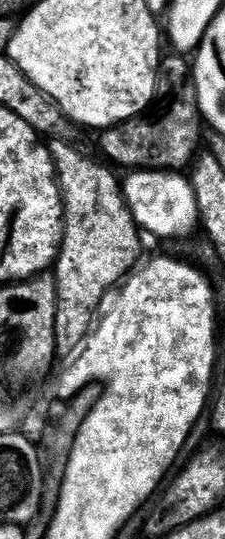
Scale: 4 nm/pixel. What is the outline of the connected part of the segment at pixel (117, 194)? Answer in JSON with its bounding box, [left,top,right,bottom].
[49,139,141,352]

